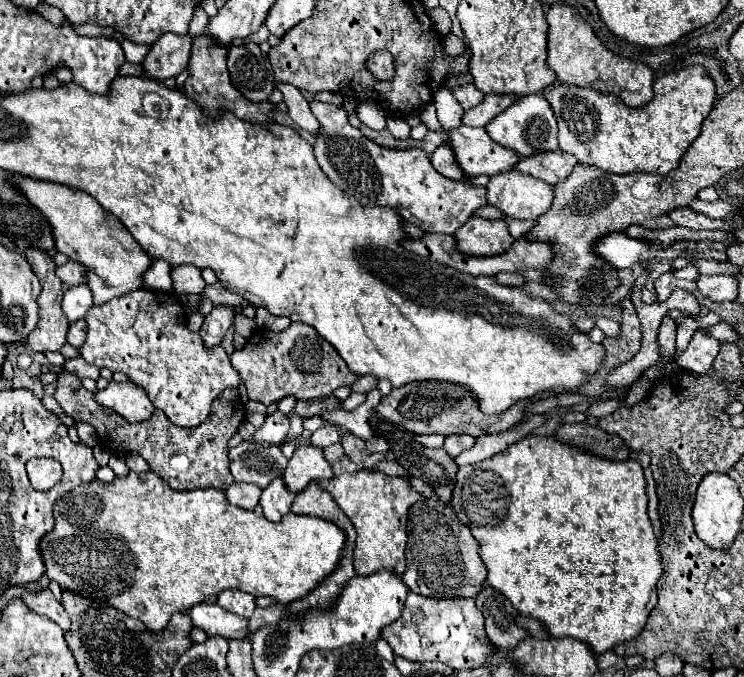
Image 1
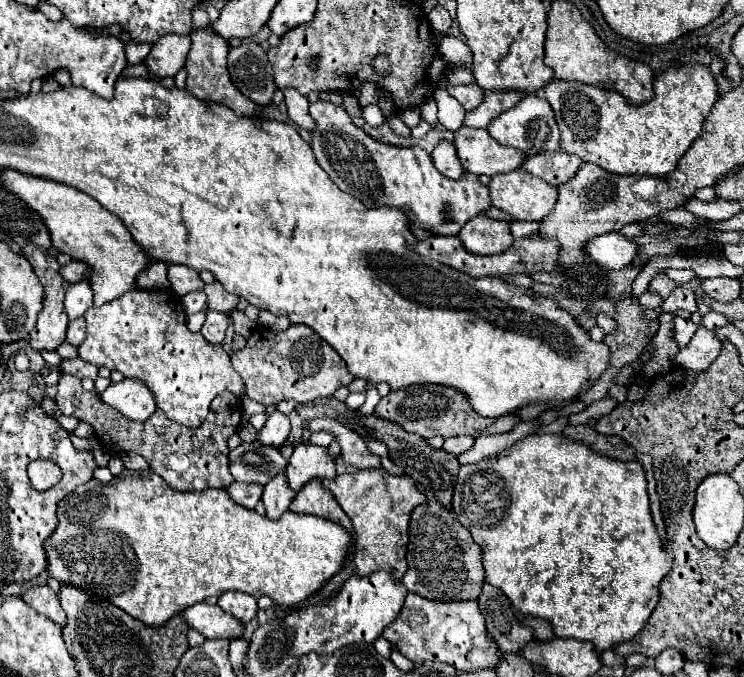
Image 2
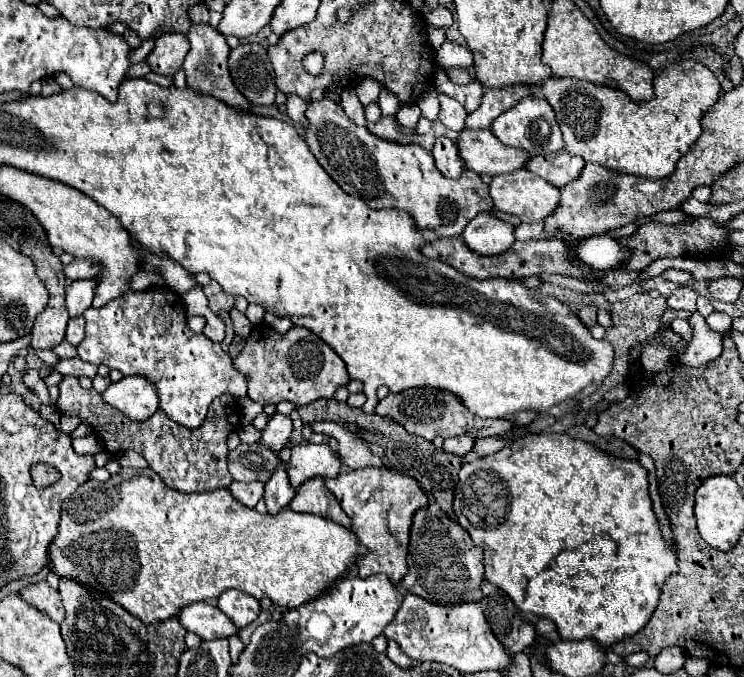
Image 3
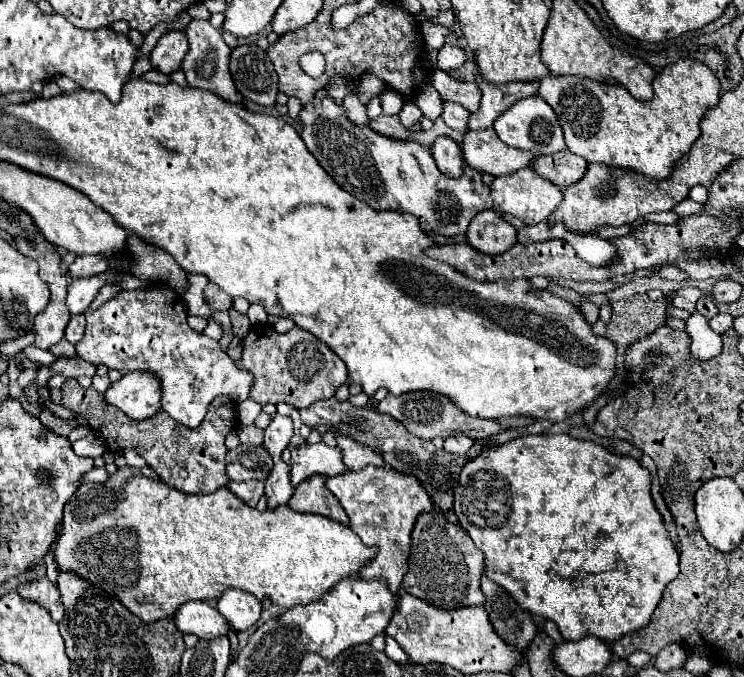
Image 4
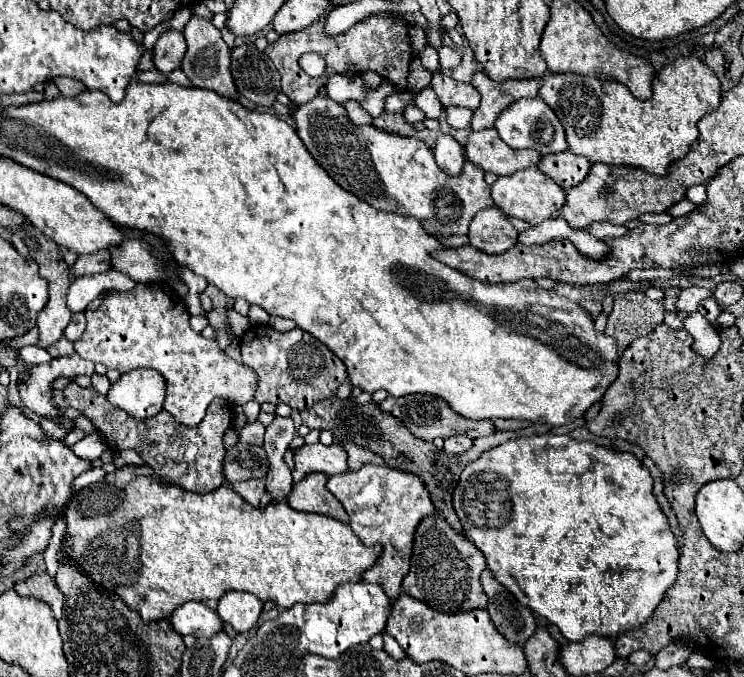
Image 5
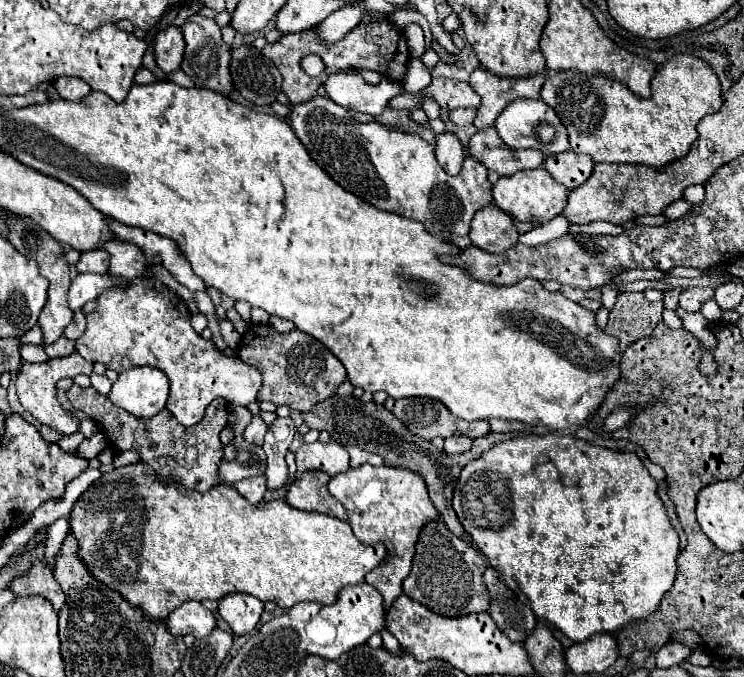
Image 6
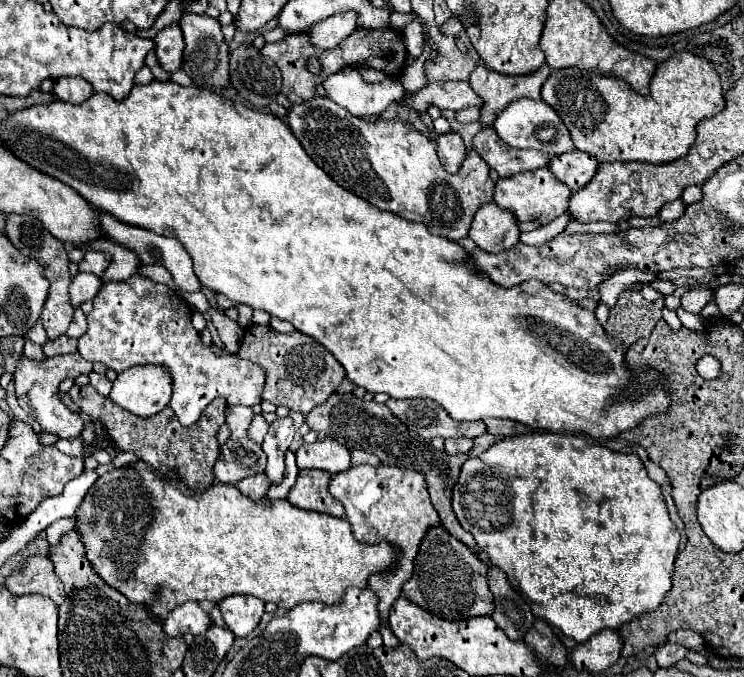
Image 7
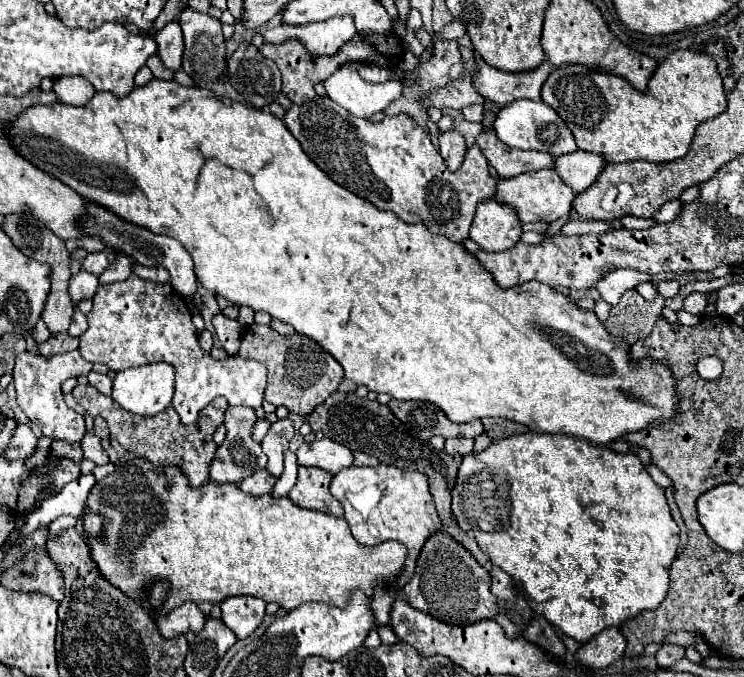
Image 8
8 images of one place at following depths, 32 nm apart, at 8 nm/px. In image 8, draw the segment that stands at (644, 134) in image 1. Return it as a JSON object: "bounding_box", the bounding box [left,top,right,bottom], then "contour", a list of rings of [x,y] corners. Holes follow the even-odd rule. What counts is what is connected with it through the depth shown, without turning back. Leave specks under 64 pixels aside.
{"bounding_box":[542,50,728,162],"contour":[[[676,50],[662,60],[650,78],[648,92],[636,92],[628,80],[598,72],[594,68],[584,68],[580,64],[564,64],[564,68],[554,68],[542,86],[542,102],[552,106],[558,116],[572,130],[580,150],[602,154],[608,162],[628,162],[628,160],[648,160],[648,162],[672,162],[686,156],[690,150],[696,128],[728,108],[724,84],[718,74],[712,56],[694,50]]]}

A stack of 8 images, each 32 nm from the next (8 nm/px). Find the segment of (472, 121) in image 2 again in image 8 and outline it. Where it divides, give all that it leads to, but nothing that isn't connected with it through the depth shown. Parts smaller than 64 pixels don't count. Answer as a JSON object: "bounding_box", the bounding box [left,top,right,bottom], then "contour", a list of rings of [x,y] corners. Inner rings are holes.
{"bounding_box":[474,60,552,106],"contour":[[[548,60],[528,72],[500,72],[490,68],[486,62],[480,62],[478,66],[480,68],[474,76],[476,90],[500,106],[506,106],[518,98],[540,100],[542,82],[552,72],[552,64],[548,64]]]}

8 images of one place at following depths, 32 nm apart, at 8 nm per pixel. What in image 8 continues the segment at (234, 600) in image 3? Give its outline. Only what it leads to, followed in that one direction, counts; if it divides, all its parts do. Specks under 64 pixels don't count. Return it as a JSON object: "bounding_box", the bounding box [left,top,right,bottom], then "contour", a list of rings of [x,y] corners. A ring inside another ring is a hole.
{"bounding_box":[220,596,266,638],"contour":[[[240,596],[228,598],[220,604],[224,624],[240,638],[248,638],[264,620],[266,602],[254,596]]]}

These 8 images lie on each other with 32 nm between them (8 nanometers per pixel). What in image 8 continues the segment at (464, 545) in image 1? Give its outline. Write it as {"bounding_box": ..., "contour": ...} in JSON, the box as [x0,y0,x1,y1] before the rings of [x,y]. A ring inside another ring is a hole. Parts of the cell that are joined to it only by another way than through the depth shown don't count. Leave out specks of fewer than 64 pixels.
{"bounding_box":[402,532,500,626],"contour":[[[434,532],[426,540],[416,562],[416,572],[402,588],[402,594],[412,608],[452,626],[494,620],[500,612],[500,606],[490,592],[490,574],[480,564],[476,564],[476,560],[446,532]]]}

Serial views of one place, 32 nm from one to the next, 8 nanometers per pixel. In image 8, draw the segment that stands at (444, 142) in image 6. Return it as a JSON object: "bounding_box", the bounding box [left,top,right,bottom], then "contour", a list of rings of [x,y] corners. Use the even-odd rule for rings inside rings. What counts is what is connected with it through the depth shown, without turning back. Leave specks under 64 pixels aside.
{"bounding_box":[438,130,466,170],"contour":[[[450,130],[450,132],[442,132],[438,138],[440,138],[440,154],[444,156],[448,168],[458,170],[466,154],[466,144],[462,134],[456,130]]]}

